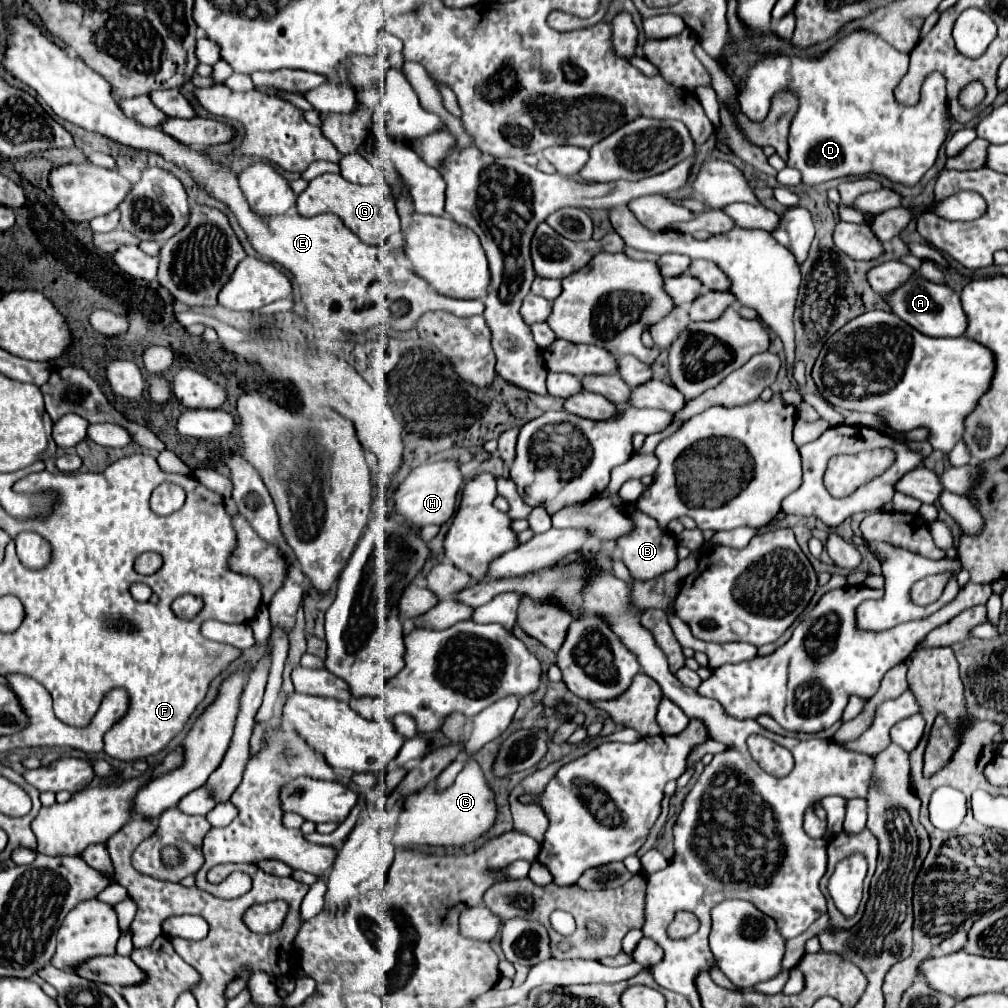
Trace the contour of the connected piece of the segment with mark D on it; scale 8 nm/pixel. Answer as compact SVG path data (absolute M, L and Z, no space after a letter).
M855 30L851 36L837 42L825 56L807 60L795 56L767 56L749 70L747 88L741 92L741 112L759 122L767 116L771 96L783 88L791 88L799 96L799 112L795 114L789 130L789 151L787 166L803 174L803 184L815 186L833 178L843 176L863 176L863 174L845 174L845 172L869 172L887 176L893 182L913 186L921 176L935 164L937 152L947 138L953 118L949 118L947 96L945 96L945 78L939 72L933 72L928 80L929 87L922 87L919 102L915 106L899 104L893 96L895 82L909 68L909 54L903 54L889 46L873 32Z

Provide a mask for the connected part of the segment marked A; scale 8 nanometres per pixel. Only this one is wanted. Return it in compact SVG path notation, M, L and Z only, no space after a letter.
M915 274L907 284L897 288L893 294L885 296L891 310L911 324L915 330L923 332L925 336L963 336L967 328L967 316L961 308L961 298L949 286L933 284L919 274Z

